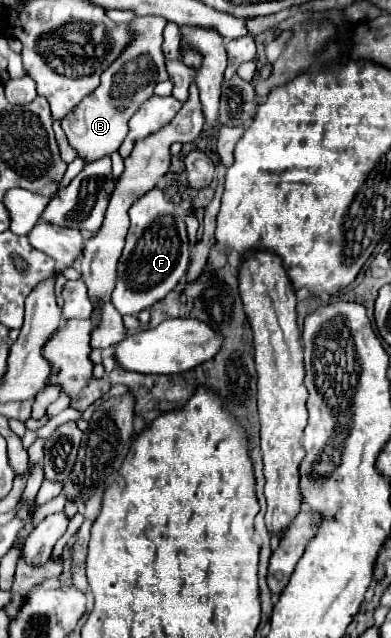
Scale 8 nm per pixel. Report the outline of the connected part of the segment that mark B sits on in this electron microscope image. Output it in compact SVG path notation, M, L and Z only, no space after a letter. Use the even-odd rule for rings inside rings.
M137 17L129 23L135 33L131 47L101 75L101 85L87 95L67 117L63 117L61 127L67 135L69 145L77 151L77 155L85 161L85 165L103 159L119 149L127 135L127 121L133 115L133 109L141 107L147 101L147 89L153 89L157 83L167 79L167 71L163 65L163 27L167 19L163 17ZM117 103L125 103L125 109L117 109Z

